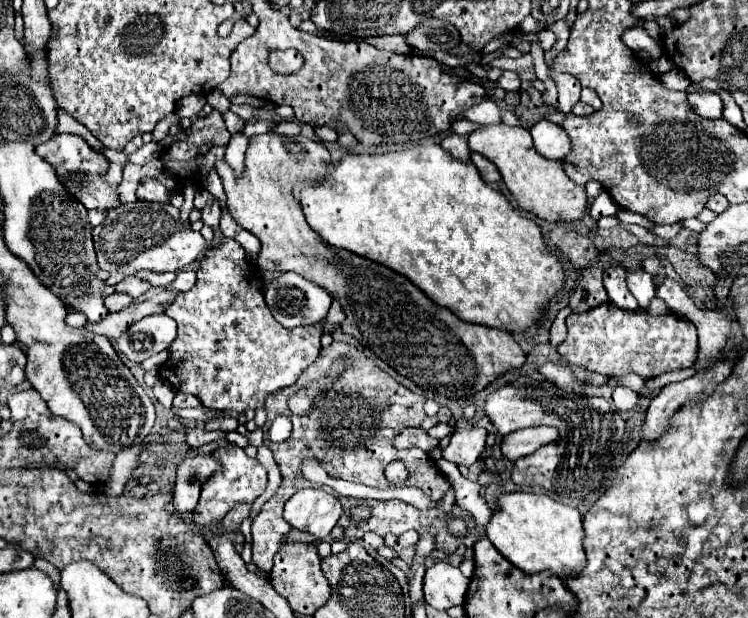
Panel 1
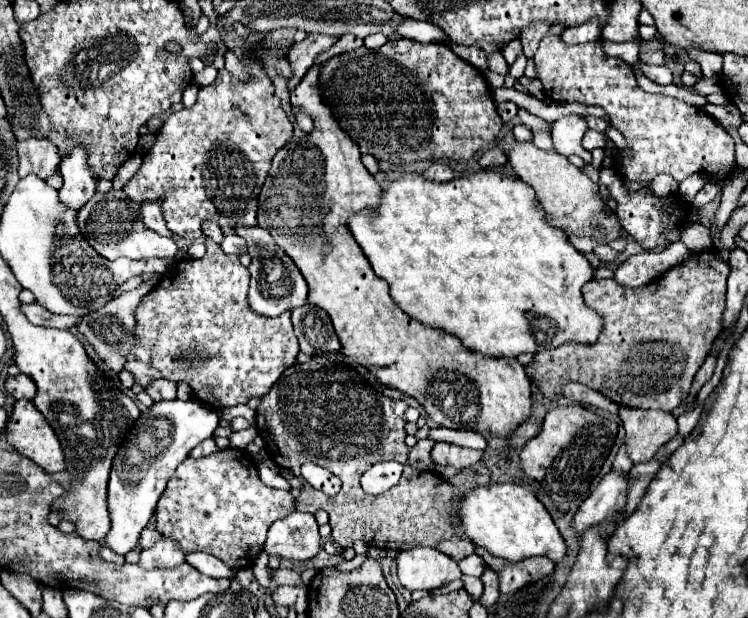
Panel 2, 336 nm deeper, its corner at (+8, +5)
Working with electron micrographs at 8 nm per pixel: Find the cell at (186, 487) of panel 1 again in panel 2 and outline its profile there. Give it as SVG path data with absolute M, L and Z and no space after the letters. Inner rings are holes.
M162 536L160 542L156 542L154 548L150 550L142 550L138 564L142 568L176 568L184 562L186 554L180 552L180 548L176 548L174 540L166 540L166 536Z

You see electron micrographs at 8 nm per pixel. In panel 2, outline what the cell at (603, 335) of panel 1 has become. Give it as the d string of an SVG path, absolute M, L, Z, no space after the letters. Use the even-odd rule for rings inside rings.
M704 250L704 252L692 252L692 256L684 260L684 264L668 268L668 272L652 280L652 284L640 288L624 288L614 278L590 280L588 284L584 284L582 294L584 302L588 302L604 318L604 330L598 342L592 346L566 344L554 350L534 354L532 364L526 366L528 378L548 400L558 400L558 380L560 380L562 384L580 382L620 406L672 412L686 398L694 374L704 364L716 336L724 328L722 316L726 308L728 274L730 274L728 262L714 250Z

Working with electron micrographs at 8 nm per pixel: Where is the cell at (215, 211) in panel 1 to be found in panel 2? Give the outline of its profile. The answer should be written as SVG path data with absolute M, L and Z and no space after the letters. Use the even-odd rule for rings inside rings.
M204 220L204 222L202 222L202 232L204 232L208 238L212 238L216 244L220 244L222 238L224 238L220 226L218 226L216 222L212 222L212 220Z

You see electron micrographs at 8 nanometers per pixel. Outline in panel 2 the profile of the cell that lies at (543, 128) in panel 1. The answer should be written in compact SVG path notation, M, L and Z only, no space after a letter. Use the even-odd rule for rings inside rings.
M562 116L552 124L554 148L562 156L578 154L585 163L592 162L592 154L582 148L582 136L586 134L588 124L584 116Z

